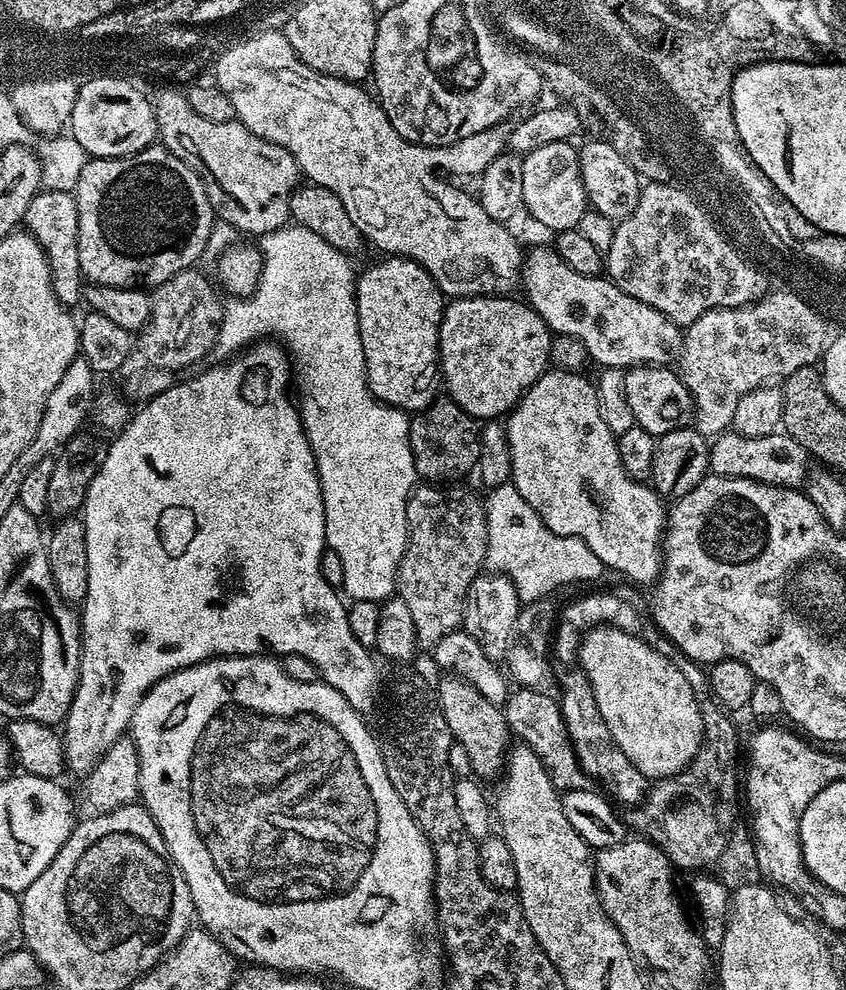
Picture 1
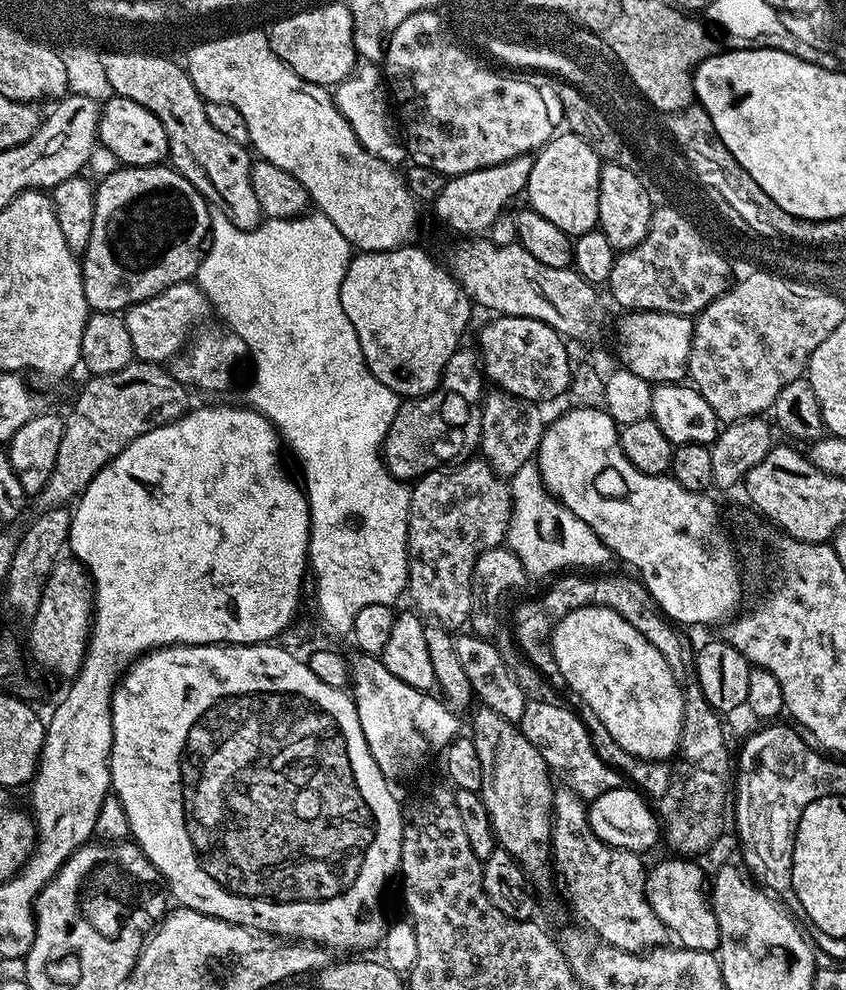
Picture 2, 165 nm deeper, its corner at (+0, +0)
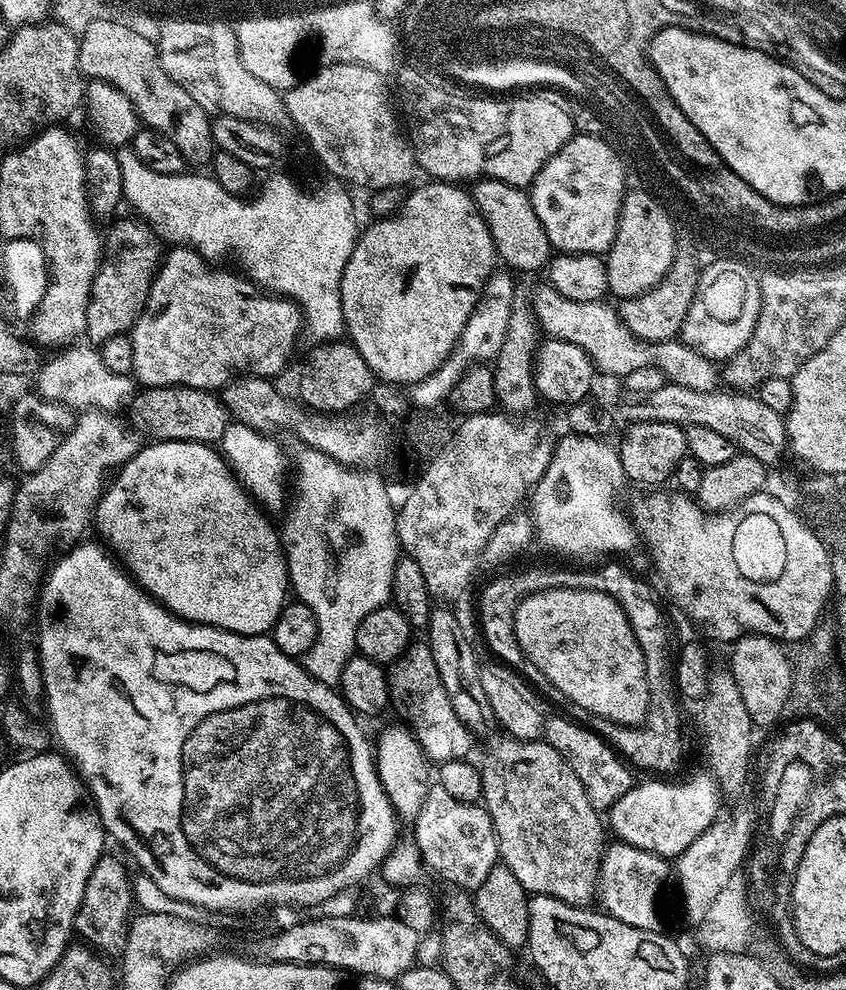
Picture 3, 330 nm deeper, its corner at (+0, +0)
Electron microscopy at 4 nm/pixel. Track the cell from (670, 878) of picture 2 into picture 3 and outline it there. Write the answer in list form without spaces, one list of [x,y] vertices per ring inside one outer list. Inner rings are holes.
[[[615,843],[605,847],[604,858],[600,862],[598,896],[601,901],[604,899],[603,911],[635,928],[661,931],[660,912],[656,909],[656,903],[660,900],[660,891],[668,880],[668,874],[670,878],[669,861],[626,843]]]

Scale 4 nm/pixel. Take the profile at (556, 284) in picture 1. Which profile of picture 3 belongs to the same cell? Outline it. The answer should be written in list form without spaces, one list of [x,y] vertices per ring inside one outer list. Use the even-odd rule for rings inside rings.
[[[740,261],[715,263],[715,267],[701,271],[679,339],[710,361],[727,362],[748,341],[759,313],[760,281],[757,273]]]

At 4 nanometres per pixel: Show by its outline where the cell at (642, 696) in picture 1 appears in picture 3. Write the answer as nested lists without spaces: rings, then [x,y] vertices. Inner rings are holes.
[[[586,588],[536,592],[521,600],[514,618],[514,630],[525,656],[546,674],[550,683],[562,690],[568,704],[582,706],[582,710],[590,710],[590,714],[598,714],[621,726],[645,723],[651,696],[646,662],[627,614],[614,598]]]

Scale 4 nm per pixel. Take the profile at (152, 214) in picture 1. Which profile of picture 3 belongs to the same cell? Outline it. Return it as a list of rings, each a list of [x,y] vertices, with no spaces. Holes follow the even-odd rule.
[[[140,218],[132,219],[117,219],[102,240],[102,259],[92,283],[84,327],[87,343],[93,346],[104,344],[106,338],[112,338],[114,334],[131,333],[146,306],[156,273],[160,271],[161,238],[151,224]]]

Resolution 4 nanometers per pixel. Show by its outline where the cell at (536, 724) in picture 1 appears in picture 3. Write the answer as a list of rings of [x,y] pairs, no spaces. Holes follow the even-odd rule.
[[[549,715],[544,722],[545,744],[554,746],[562,758],[578,774],[578,782],[582,782],[582,790],[586,790],[586,798],[590,798],[590,806],[601,814],[607,813],[622,798],[622,794],[629,792],[634,787],[632,780],[633,769],[603,740],[598,734],[594,734],[589,728],[583,728],[581,724],[569,718],[567,715]]]

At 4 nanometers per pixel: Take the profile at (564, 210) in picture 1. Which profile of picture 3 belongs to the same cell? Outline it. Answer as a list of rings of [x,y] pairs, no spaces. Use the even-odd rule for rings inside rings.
[[[573,135],[571,140],[551,156],[542,166],[542,170],[533,178],[530,195],[534,214],[538,214],[538,222],[546,230],[546,238],[550,238],[556,252],[595,252],[607,253],[614,242],[614,234],[618,230],[620,204],[626,191],[626,165],[620,160],[618,153],[609,149],[607,142],[599,135]]]

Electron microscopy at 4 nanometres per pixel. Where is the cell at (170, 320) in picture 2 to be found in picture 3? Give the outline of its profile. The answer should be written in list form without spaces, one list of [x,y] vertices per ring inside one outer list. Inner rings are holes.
[[[176,246],[171,249],[172,253],[163,257],[160,271],[156,273],[152,289],[148,295],[146,306],[142,314],[136,319],[136,325],[131,330],[132,345],[134,346],[134,366],[132,372],[135,379],[144,386],[161,387],[166,384],[181,384],[187,388],[206,388],[209,390],[219,390],[233,379],[237,374],[251,374],[254,376],[266,376],[276,378],[276,375],[284,368],[284,363],[288,360],[288,351],[292,348],[292,343],[296,340],[296,335],[302,332],[302,313],[291,300],[269,294],[253,284],[247,276],[232,272],[219,272],[219,267],[213,266],[204,257],[187,246]]]

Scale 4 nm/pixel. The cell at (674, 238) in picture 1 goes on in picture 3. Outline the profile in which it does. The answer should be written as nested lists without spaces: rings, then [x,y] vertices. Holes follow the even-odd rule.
[[[678,254],[670,270],[648,292],[619,301],[620,321],[635,334],[636,339],[649,340],[652,344],[659,340],[679,337],[680,328],[690,310],[690,302],[696,293],[696,283],[700,281],[700,274],[701,269],[695,259],[692,261],[690,257]]]

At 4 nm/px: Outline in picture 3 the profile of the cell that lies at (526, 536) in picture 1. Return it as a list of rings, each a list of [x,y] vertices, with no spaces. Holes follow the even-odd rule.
[[[564,434],[564,437],[559,441],[555,441],[552,449],[552,455],[548,458],[548,465],[546,466],[546,474],[542,474],[542,478],[532,489],[530,493],[530,515],[532,518],[532,526],[534,529],[534,536],[537,541],[540,540],[552,552],[561,552],[564,556],[600,556],[603,552],[628,552],[632,548],[632,543],[637,543],[638,536],[634,531],[633,525],[629,523],[622,513],[616,509],[616,479],[619,481],[623,477],[622,462],[620,461],[620,453],[615,447],[608,445],[609,441],[604,438],[597,438],[595,436],[578,436],[575,434]]]

